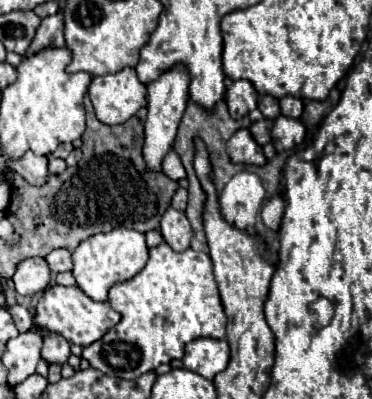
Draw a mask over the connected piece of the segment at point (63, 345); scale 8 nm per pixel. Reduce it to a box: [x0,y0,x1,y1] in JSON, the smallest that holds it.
[32,328,70,364]

